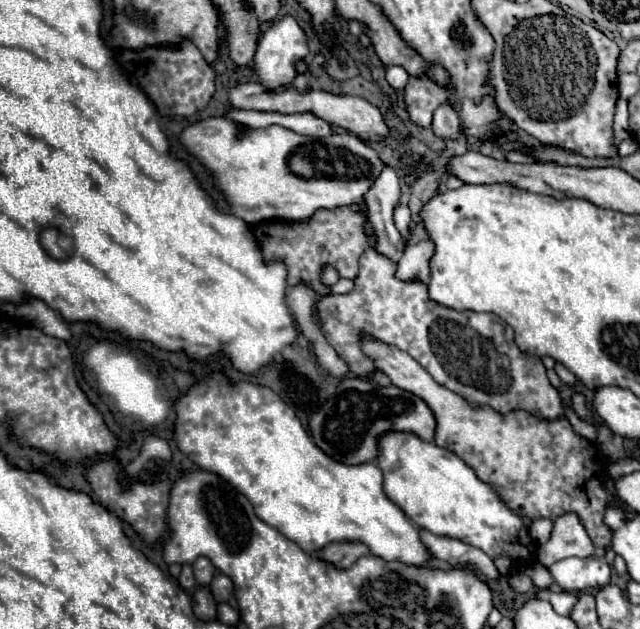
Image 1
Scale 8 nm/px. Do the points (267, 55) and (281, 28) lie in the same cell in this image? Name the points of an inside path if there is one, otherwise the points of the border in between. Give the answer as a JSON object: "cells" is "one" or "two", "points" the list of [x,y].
{"cells":"one","points":[[266,54]]}

